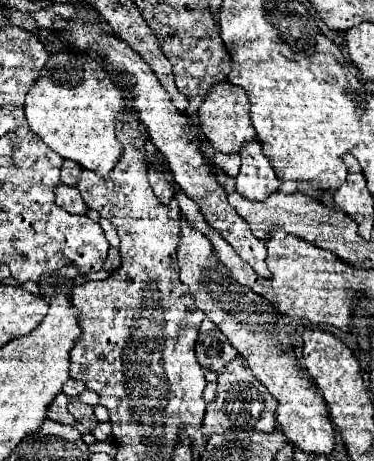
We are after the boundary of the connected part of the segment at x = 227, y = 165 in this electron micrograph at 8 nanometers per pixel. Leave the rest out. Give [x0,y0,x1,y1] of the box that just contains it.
[213,152,241,178]

